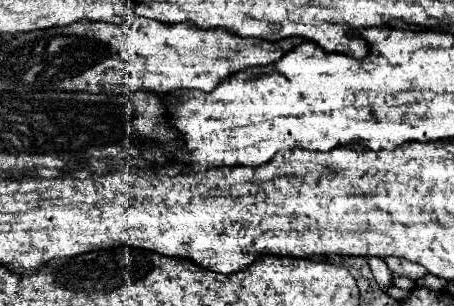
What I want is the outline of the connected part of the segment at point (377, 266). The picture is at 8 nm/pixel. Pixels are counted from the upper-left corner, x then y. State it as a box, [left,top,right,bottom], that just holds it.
[369,258,391,288]

